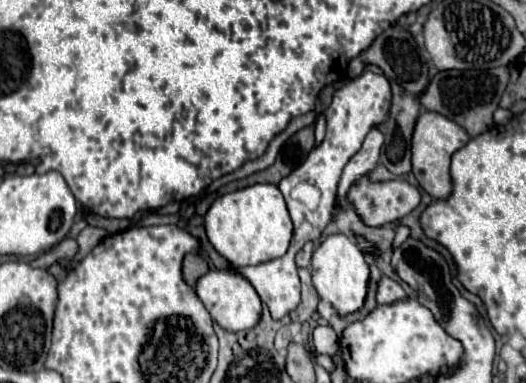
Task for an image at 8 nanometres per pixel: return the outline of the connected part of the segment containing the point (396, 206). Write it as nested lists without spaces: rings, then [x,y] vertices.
[[[364,175],[364,177],[360,177],[360,181],[356,185],[352,185],[352,189],[348,189],[346,201],[352,205],[352,209],[356,211],[356,215],[360,217],[360,221],[364,225],[382,227],[386,223],[400,221],[404,215],[408,215],[420,203],[420,193],[414,185],[410,185],[406,181],[400,181],[400,179],[370,181],[370,177]]]

